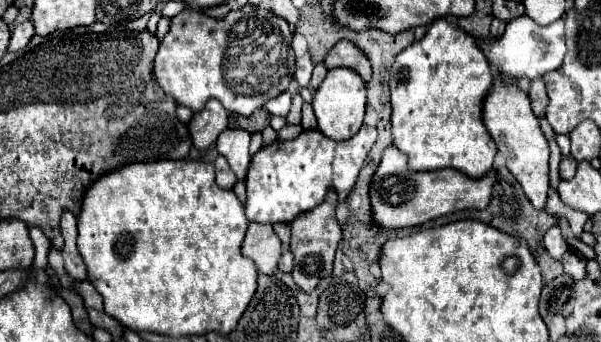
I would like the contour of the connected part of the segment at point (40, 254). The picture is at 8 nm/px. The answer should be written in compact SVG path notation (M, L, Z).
M27 224L27 230L29 230L29 238L35 246L35 262L33 262L31 270L43 270L43 266L47 266L47 252L51 248L51 242L47 240L47 236L37 226Z

